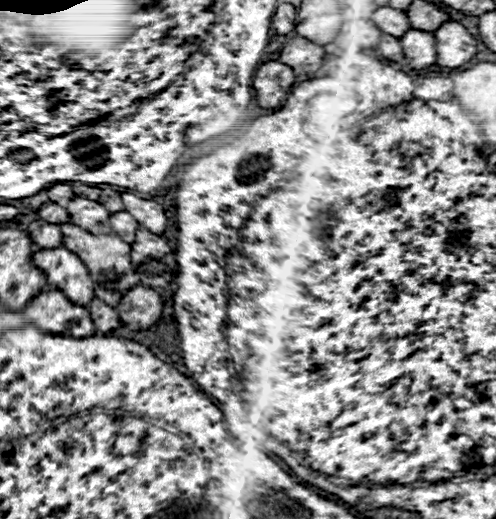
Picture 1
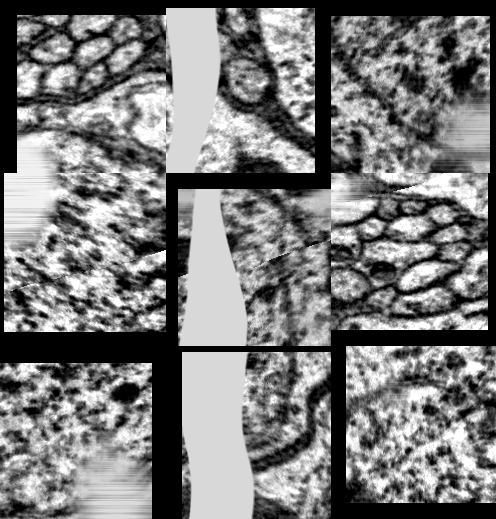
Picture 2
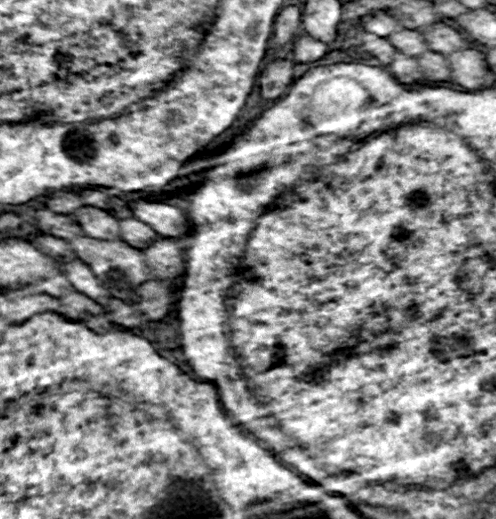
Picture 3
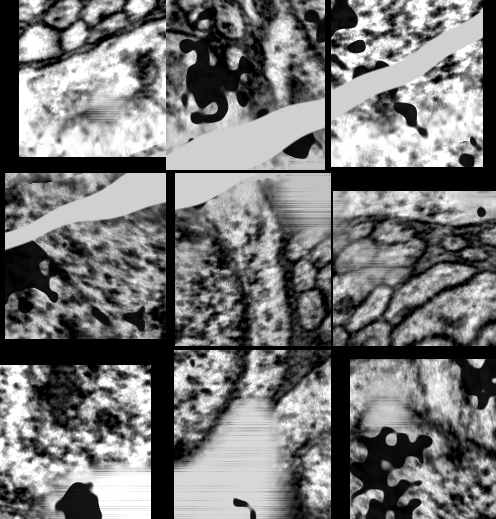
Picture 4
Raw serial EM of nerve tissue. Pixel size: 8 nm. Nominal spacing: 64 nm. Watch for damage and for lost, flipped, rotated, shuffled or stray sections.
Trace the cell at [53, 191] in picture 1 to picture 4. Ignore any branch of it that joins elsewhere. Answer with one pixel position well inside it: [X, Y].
[388, 233]

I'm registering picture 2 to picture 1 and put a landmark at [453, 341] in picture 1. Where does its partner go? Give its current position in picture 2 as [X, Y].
[4, 385]

